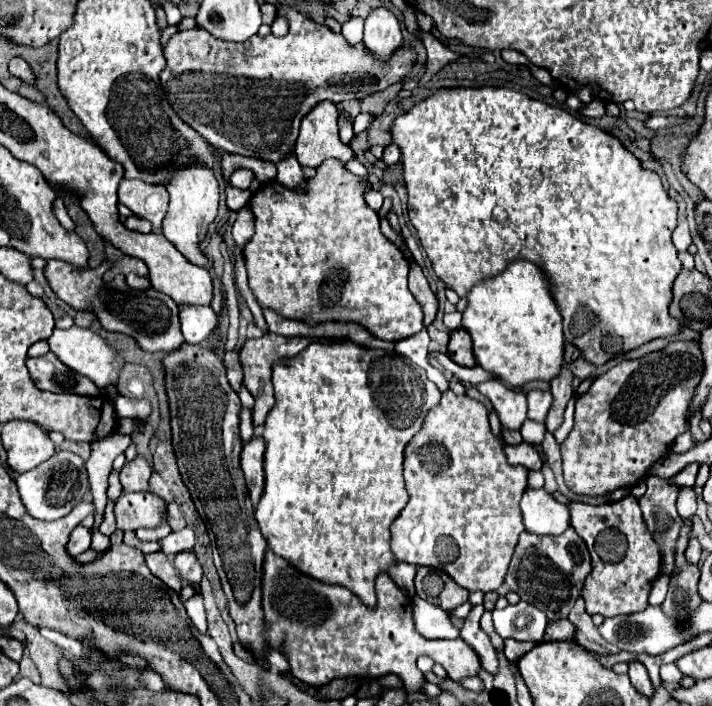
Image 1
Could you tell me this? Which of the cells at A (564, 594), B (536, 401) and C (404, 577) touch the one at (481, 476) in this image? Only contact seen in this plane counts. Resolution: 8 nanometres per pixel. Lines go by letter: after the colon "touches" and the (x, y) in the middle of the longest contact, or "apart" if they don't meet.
A: touches (512, 556)
B: apart
C: touches (408, 563)

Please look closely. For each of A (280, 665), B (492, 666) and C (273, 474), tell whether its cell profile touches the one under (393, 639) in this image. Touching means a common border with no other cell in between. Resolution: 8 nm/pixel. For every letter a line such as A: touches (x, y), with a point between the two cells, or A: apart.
A: touches (284, 657)
B: touches (474, 651)
C: touches (331, 583)

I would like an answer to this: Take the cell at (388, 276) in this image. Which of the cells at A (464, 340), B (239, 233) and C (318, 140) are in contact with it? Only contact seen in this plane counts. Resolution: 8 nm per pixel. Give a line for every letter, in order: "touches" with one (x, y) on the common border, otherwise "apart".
A: apart
B: touches (254, 229)
C: touches (330, 158)

